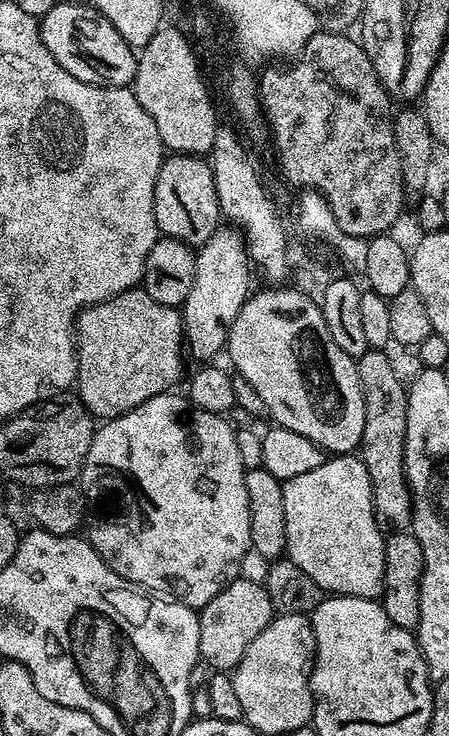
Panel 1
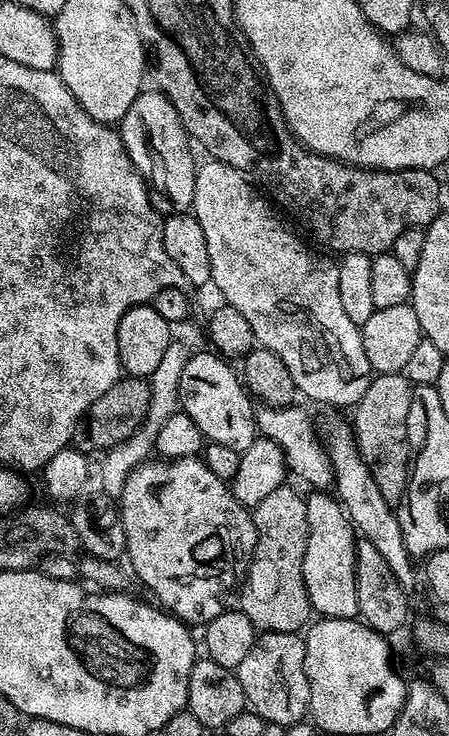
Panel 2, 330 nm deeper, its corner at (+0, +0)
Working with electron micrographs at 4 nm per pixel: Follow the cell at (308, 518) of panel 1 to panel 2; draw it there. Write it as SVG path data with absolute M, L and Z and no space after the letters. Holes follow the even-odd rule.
M316 490L305 499L308 537L306 538L306 554L302 558L302 578L306 582L306 594L312 603L313 613L320 618L342 618L355 620L359 617L358 590L354 590L354 566L356 565L357 533L354 531L348 513L344 511L339 499L332 500L324 490Z

